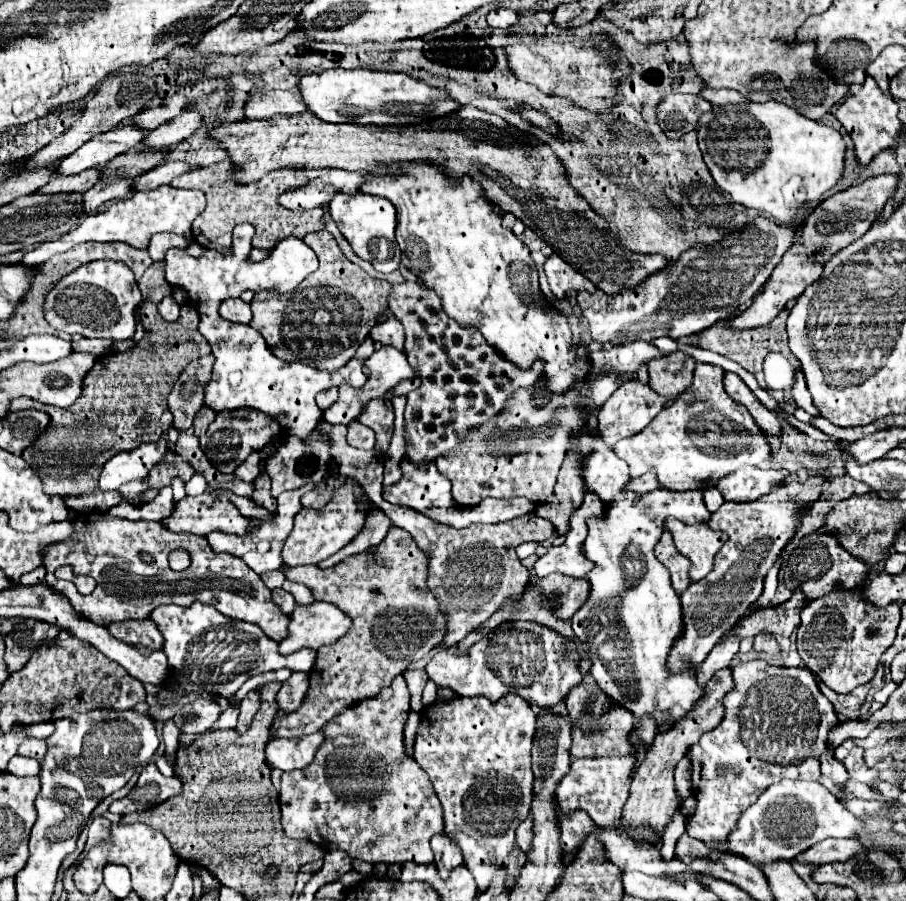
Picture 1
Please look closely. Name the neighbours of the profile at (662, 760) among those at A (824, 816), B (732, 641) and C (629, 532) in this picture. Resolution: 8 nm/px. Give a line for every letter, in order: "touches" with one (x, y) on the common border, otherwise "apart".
A: apart
B: touches (717, 671)
C: touches (694, 708)

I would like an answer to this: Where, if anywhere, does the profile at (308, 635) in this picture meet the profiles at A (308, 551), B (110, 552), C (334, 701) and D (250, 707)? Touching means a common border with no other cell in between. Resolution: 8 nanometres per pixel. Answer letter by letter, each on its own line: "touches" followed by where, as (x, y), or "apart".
A: apart
B: touches (286, 632)
C: touches (342, 613)
D: apart

